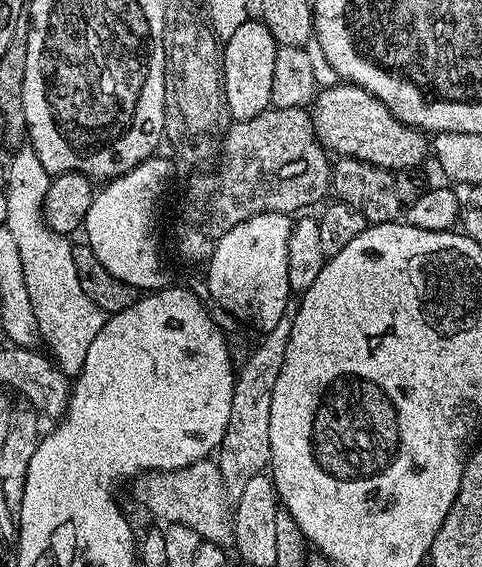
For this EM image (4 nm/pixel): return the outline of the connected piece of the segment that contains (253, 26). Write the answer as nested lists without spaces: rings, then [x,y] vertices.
[[[248,19],[223,44],[225,104],[234,121],[255,118],[271,104],[271,77],[275,75],[275,54],[279,45],[261,19]]]

